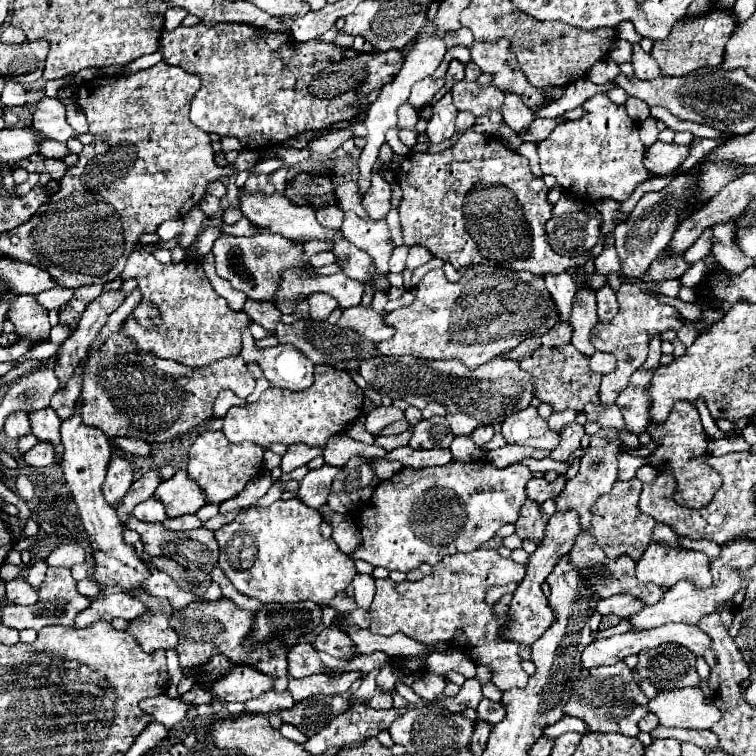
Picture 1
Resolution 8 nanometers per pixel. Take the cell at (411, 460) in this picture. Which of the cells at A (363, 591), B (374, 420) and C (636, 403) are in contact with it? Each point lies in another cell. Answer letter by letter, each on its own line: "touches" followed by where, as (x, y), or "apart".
A: apart
B: apart
C: apart

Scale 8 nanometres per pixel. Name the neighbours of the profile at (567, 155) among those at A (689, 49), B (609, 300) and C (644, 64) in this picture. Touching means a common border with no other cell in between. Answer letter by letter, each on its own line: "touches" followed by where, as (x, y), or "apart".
A: apart
B: apart
C: apart

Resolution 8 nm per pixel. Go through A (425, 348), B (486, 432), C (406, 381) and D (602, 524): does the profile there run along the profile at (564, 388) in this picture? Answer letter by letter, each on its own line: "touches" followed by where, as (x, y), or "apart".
A: touches (531, 336)
B: apart
C: touches (524, 370)
D: apart

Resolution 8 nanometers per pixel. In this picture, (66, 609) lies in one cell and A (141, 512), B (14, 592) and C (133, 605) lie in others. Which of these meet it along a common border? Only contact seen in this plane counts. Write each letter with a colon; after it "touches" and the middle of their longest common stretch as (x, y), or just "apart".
A: apart
B: touches (27, 604)
C: touches (82, 611)

